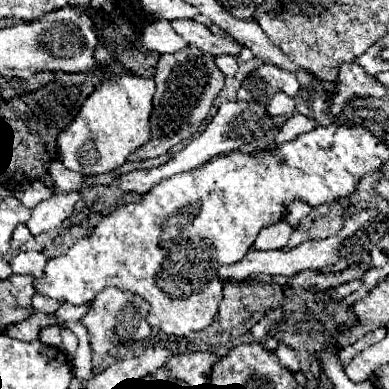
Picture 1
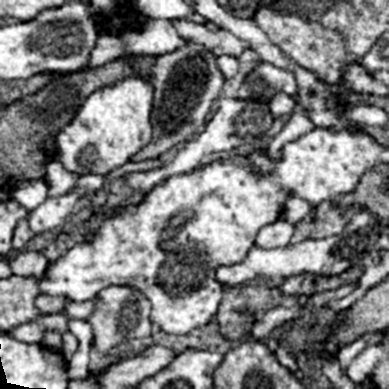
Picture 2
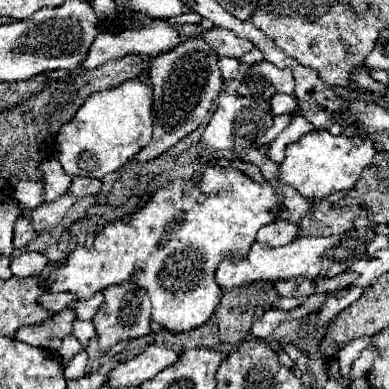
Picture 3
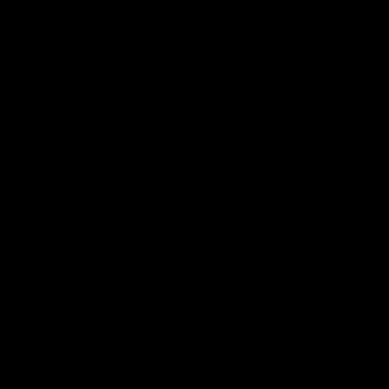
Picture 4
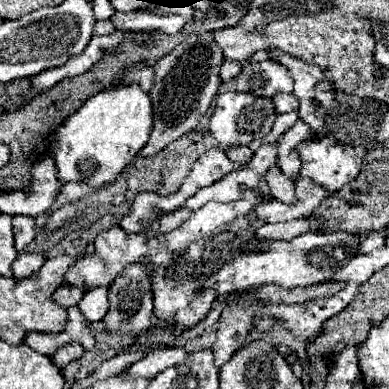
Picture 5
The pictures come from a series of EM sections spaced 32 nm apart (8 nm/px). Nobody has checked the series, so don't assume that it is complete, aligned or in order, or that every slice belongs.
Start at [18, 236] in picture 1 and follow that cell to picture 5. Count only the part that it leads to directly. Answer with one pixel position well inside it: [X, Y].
[24, 228]

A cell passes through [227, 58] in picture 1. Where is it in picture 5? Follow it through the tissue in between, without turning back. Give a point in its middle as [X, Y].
[230, 70]

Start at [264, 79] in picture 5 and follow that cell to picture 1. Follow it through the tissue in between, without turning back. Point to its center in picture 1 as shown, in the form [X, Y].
[261, 86]

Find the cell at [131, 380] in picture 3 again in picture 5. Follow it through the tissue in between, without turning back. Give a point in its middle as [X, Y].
[158, 360]

